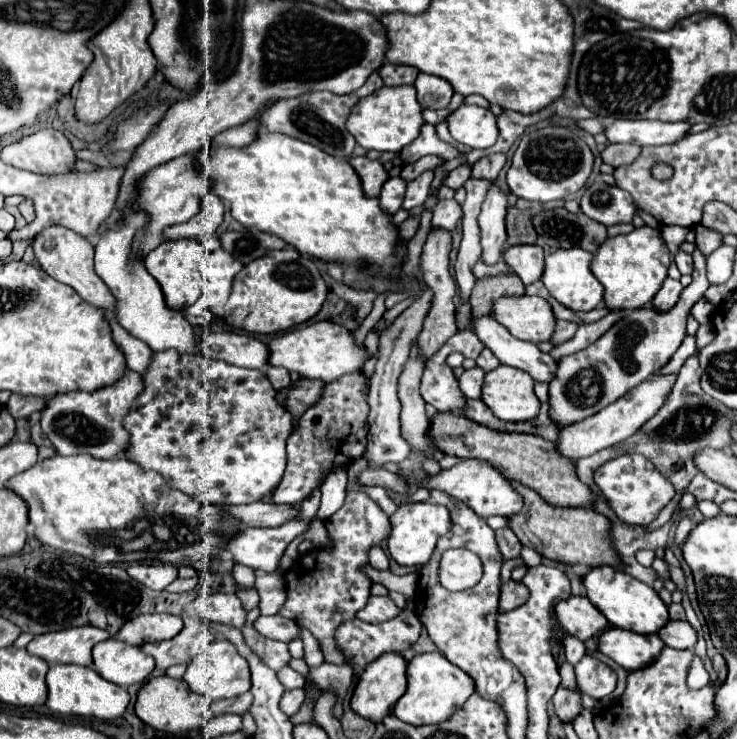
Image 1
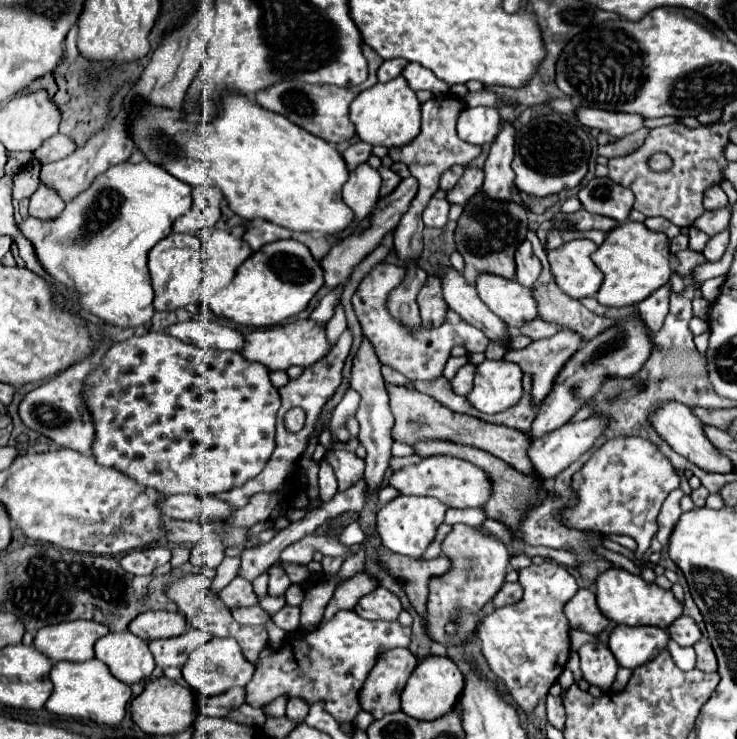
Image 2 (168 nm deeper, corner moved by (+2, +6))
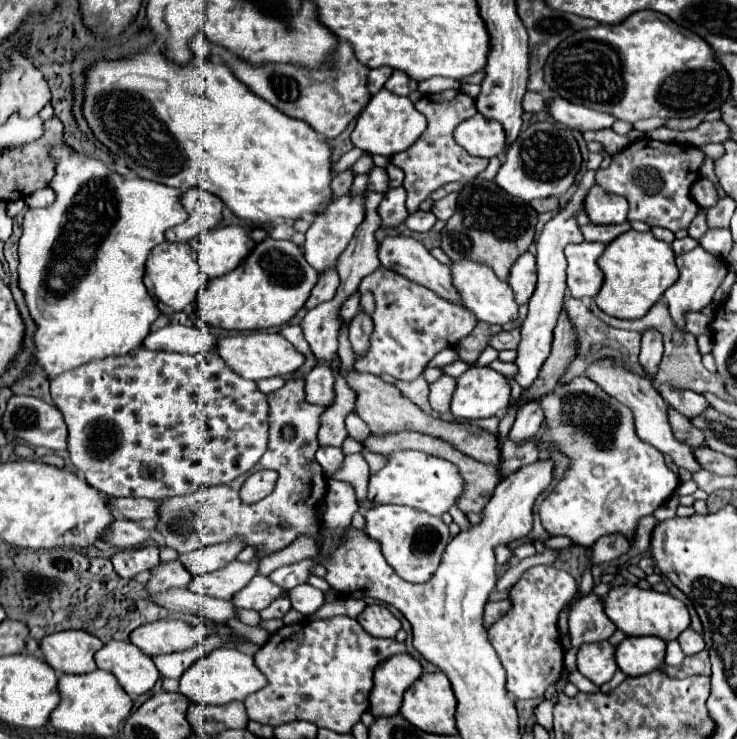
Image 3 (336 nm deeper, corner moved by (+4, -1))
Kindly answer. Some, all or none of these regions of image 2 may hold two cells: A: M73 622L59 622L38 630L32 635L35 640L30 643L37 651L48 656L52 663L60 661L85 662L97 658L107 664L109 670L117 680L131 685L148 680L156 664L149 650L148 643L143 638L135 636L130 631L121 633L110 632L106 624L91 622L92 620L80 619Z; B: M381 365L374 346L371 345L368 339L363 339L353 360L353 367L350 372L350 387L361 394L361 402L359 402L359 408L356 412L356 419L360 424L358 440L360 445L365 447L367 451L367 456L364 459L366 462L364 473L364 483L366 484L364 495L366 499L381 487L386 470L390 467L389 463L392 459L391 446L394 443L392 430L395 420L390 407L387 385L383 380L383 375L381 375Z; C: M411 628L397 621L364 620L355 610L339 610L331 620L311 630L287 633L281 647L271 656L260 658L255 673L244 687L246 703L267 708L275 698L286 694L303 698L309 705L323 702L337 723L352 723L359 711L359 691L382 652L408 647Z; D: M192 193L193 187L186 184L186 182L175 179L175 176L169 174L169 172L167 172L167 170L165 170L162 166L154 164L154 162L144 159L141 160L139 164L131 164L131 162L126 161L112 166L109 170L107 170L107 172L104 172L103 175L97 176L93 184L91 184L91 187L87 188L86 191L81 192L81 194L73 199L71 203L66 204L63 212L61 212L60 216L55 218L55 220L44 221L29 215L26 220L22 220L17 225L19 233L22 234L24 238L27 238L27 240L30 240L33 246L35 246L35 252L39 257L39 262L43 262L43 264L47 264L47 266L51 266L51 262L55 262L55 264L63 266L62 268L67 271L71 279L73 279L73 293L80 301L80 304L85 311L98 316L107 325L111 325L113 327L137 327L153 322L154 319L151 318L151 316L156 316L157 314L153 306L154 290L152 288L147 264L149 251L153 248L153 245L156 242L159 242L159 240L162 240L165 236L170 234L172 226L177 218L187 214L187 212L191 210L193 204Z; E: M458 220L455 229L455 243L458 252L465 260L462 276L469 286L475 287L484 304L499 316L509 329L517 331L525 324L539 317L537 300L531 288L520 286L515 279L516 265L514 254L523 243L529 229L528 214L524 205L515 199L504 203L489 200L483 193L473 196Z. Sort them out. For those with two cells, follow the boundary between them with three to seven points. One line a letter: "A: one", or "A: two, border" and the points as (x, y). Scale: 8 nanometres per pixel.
A: two, border (109, 630), (94, 642), (94, 657)
B: one
C: one
D: one
E: two, border (514, 279), (481, 272), (476, 277), (474, 286)

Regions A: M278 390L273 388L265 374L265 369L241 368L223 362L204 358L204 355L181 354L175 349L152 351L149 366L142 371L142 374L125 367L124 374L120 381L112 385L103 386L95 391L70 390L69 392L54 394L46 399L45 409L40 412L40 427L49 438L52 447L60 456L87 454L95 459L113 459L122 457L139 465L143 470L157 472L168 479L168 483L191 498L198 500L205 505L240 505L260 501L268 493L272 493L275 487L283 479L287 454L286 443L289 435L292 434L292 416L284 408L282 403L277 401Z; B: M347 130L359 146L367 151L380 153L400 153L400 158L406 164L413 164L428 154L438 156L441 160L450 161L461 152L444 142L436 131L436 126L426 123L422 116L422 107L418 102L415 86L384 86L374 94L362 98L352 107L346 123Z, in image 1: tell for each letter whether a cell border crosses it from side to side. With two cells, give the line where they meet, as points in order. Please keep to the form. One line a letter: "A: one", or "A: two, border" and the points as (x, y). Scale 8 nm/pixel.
A: two, border (140, 375), (143, 389), (133, 399), (123, 418), (123, 426), (129, 437), (121, 455)
B: two, border (426, 123), (420, 128), (417, 136), (400, 152)

